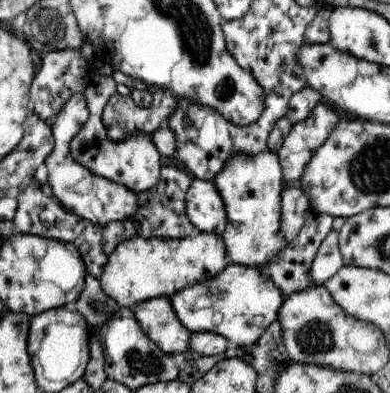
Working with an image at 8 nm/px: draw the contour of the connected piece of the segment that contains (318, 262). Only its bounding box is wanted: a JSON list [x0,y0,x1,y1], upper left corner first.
[309,229,344,286]

